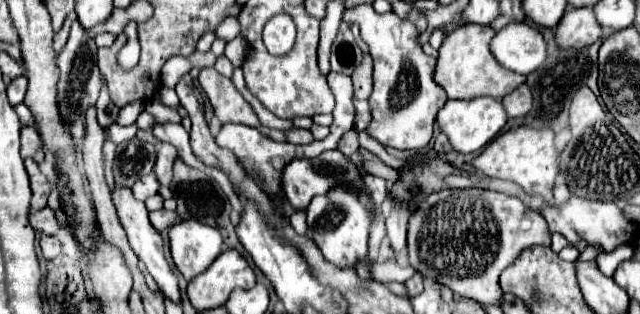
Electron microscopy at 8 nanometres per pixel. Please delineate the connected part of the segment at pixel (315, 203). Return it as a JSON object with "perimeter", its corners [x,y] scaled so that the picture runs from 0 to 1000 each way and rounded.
{"perimeter":[[[520,599],[514,624],[495,624],[486,637],[480,662],[480,720],[483,752],[505,803],[505,822],[530,854],[552,854],[558,828],[573,815],[573,764],[577,764],[577,720],[580,688],[570,675],[570,656],[561,637],[539,611],[536,599]]]}

